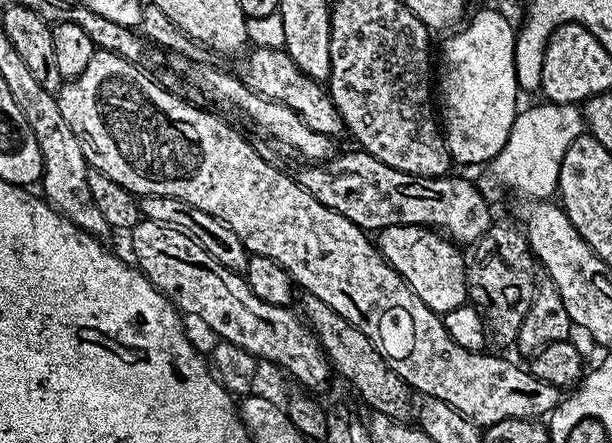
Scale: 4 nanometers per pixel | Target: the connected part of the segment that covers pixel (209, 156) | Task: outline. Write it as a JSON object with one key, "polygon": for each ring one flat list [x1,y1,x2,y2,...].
{"polygon":[[97,50,97,52,94,54,94,58,90,58,90,66,86,66,86,70,82,73,81,76,76,77,75,80,67,81,59,89,58,92,58,99,60,102,60,109,62,110,62,118,66,118,66,126,70,126,70,130,74,130,74,134,77,136,78,139,80,139,80,145,82,146,82,150,84,151,84,157,88,160,88,166,89,168,96,168,98,169,102,174,106,174,106,178,110,178,114,182,118,182,118,186,122,186,127,192,132,193,133,196,139,198,141,196,149,196,150,194,162,194,163,196,169,196,170,198,178,198,182,202,190,202,190,206,198,206,198,210,206,210,206,214,214,214,214,218,218,218,225,224,226,226,230,226,230,230,234,230,234,234,238,234,238,238,242,242,242,246,246,251,248,251,249,254,254,256,265,256,266,258,270,258,274,262,278,262,278,266,282,266,284,269,287,270,288,275,292,277,293,281,297,285,300,284,305,293,308,293,310,295,313,295,314,298,321,299,322,302,326,304,326,306,330,306,331,310,336,311,338,314,342,316,342,318,346,319,347,322,350,322,350,324,354,327,357,327,358,330,363,332,363,334,366,334,366,338,370,340,370,342,373,343,373,346,377,348,377,350,381,353,381,355,384,356,384,361,395,371,398,375,401,376,401,378,405,381,405,383,408,384,408,386,415,390,417,393,420,391,420,394,423,394,424,396,433,396,434,398,438,398,442,402,446,402,450,406,454,406,454,410,458,410,463,414,463,416,468,417,469,420,473,420,474,423,481,425,481,426,487,426,490,424,497,424,498,422,502,422,503,420,535,420,537,418,544,418,547,417,551,412,556,409,557,404,560,403,562,399,562,392,561,389,555,388,553,384,547,384,546,382,542,382,531,370,529,370,527,367,519,368,516,364,511,364,508,360,503,360,500,356,487,356,487,351,481,350,479,352,471,352,470,350,466,350,462,346,458,346,458,342,454,342,454,338,450,338,450,334,446,330,446,326,444,325,444,321,442,319,441,313,435,312,434,310,430,310,430,306,426,306,426,302,422,302,422,298,418,298,418,294,414,294,414,290,410,290,410,286,404,281,400,275,396,273,395,270,388,265,387,262,384,260,384,255,380,253,380,249,376,247,375,243,370,239,369,233,365,231,365,229,359,228,357,224,354,222,350,222,346,218,342,218,342,214,338,214,334,210,330,210,326,206,322,206,322,202,318,202,313,198,313,196,310,195,310,193,305,190,302,185,297,182,295,179,292,180,288,176,283,176,282,173,279,172,278,169,275,168,275,163,263,160,261,156,258,155,258,153,255,150,255,147,251,143,247,144,246,141,244,141,244,136,240,132,235,132,234,129,231,128,230,125,227,124,224,120,219,120,218,117,215,116,212,112,203,112,200,108,195,108,194,105,191,104,188,100,179,100,178,97,176,97,177,93,175,91,169,90,159,79,151,80,149,73,145,71,145,69,142,69,138,67,136,64,130,63,126,58,122,58,118,54,114,54,113,52,102,52]]}

